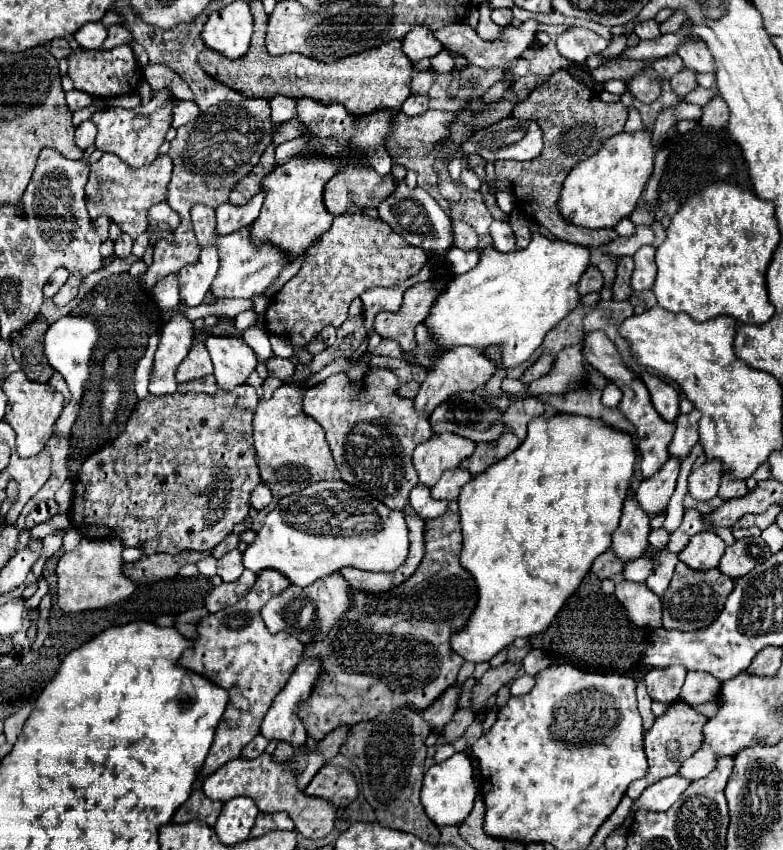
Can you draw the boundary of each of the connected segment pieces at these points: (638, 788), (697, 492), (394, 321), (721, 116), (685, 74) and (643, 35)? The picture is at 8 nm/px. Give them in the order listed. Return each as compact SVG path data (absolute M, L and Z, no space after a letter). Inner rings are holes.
M675 701L665 715L657 717L653 727L645 733L645 753L647 753L647 761L649 761L649 769L647 775L639 781L633 781L627 789L627 795L631 799L637 799L641 795L643 789L647 789L649 785L657 783L663 777L675 775L681 767L681 763L691 757L693 753L697 753L697 749L701 749L701 741L703 741L703 725L705 725L705 715L697 713L693 705L685 703L685 701Z
M717 459L705 461L699 469L689 475L689 493L695 499L713 499L717 495L719 483L723 475L723 465Z
M417 283L409 287L403 295L399 311L383 311L376 316L373 324L376 332L399 343L403 351L411 353L417 347L413 329L429 315L433 297L437 297L437 293L439 289L433 283Z
M715 97L713 101L709 101L709 105L703 105L701 125L719 129L719 127L727 125L727 119L729 119L729 109L721 97Z
M685 67L683 71L679 71L677 75L671 77L671 87L679 97L687 95L689 91L693 91L697 87L697 71Z
M649 19L649 21L637 21L633 31L639 35L639 39L655 39L655 37L661 35L659 33L659 25L653 19Z

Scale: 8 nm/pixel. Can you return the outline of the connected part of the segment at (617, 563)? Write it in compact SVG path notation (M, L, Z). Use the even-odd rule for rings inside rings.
M609 549L605 551L603 555L599 555L595 561L593 561L593 567L591 571L599 577L599 579L611 579L613 575L619 575L623 571L625 563Z

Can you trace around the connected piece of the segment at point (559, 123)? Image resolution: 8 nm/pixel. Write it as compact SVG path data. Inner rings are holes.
M557 71L549 83L541 85L531 93L521 105L513 109L517 119L533 119L543 129L543 153L531 161L495 161L495 171L501 177L513 181L513 196L517 207L539 225L547 227L555 237L581 245L605 245L617 239L615 229L585 229L569 223L559 207L557 200L561 195L561 185L569 171L579 163L597 153L605 139L623 131L627 121L627 107L619 103L603 103L593 91L589 91L581 81L577 81L567 71Z

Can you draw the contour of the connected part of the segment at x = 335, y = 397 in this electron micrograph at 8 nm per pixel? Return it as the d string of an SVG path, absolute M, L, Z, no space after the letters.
M371 367L361 379L349 381L345 373L331 375L319 385L305 391L303 409L313 417L327 433L327 443L333 451L341 479L353 487L359 487L383 501L391 509L401 509L409 527L409 557L391 573L367 573L359 569L343 569L343 577L353 589L367 593L385 593L403 581L407 581L419 567L425 553L425 529L423 519L409 507L409 491L419 483L411 455L417 443L427 441L433 431L429 413L413 413L413 399L397 393L397 375L387 367Z

